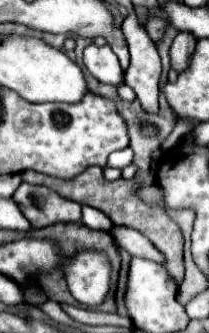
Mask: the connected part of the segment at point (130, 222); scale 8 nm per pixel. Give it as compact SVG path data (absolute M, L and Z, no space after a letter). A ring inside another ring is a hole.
M92 166L92 168L86 168L82 174L74 176L72 180L64 180L64 178L52 178L48 174L38 174L34 170L26 170L20 174L24 182L30 182L30 184L46 184L48 188L52 188L54 192L58 192L60 196L68 198L68 200L74 200L78 204L86 204L86 206L92 206L96 210L102 210L104 214L108 214L108 218L112 220L114 226L142 226L142 232L148 236L149 240L154 246L164 254L165 268L172 278L180 285L184 278L184 264L183 264L183 245L184 239L180 228L164 214L164 210L160 206L148 206L144 202L138 200L136 196L136 190L140 186L148 186L154 182L152 174L150 172L144 172L138 180L116 180L116 182L104 182L102 178L102 168L98 166Z

